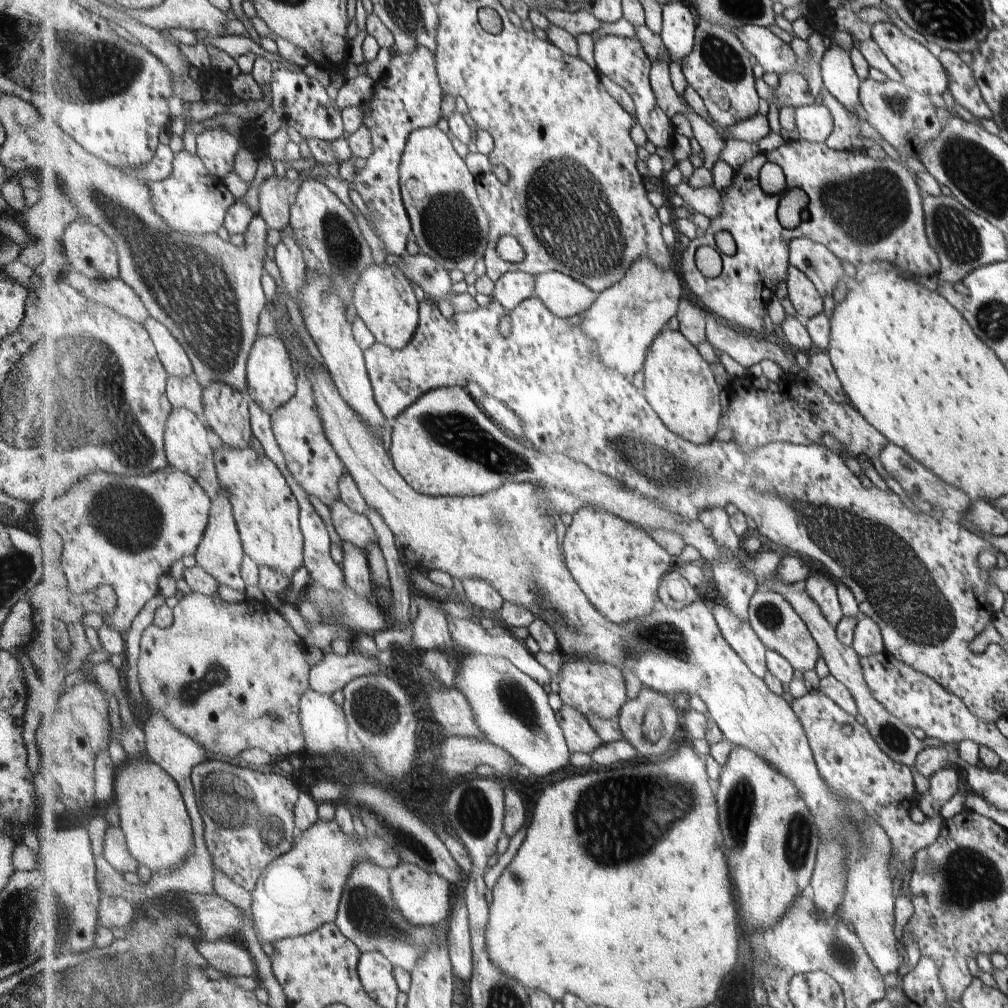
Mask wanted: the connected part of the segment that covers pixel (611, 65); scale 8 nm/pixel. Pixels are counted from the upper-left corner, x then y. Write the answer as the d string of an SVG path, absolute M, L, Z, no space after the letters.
M607 35L594 41L593 45L598 72L627 90L628 96L635 104L636 119L641 123L647 133L648 140L657 150L669 149L673 142L676 128L672 118L669 118L659 106L650 79L653 62L643 48L643 43L637 39Z

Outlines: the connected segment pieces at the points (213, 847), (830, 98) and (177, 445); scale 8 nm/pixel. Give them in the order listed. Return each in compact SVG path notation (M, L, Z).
M208 759L195 766L191 782L206 824L206 843L214 866L236 884L254 891L269 864L288 853L299 840L295 822L299 788L275 772L253 771Z
M825 86L822 87L820 92L825 98L823 104L827 104L831 108L832 115L834 116L833 134L825 140L832 149L836 151L853 150L853 140L858 137L872 138L891 159L897 161L900 165L907 167L899 160L898 154L894 148L885 140L885 138L876 134L875 128L868 122L867 119L862 120L857 113L847 110Z
M173 406L165 430L166 455L169 465L191 473L191 476L194 476L195 480L202 484L206 493L215 500L221 492L221 482L218 479L218 470L215 466L215 449L211 448L211 444L207 440L207 434L209 434L209 427L195 411L187 407Z

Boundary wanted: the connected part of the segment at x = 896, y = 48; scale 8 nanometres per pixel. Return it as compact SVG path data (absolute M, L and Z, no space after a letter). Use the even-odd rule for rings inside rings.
M886 22L875 23L872 25L871 36L879 43L890 65L898 72L899 80L907 87L924 95L941 95L948 88L948 76L941 61L921 44L908 38L895 25Z

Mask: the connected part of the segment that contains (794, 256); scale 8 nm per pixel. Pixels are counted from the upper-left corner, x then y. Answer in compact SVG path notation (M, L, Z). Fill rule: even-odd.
M799 237L790 244L790 264L799 268L814 281L818 291L823 295L831 294L831 290L837 286L839 278L846 278L842 261L824 244L816 243L809 237Z

